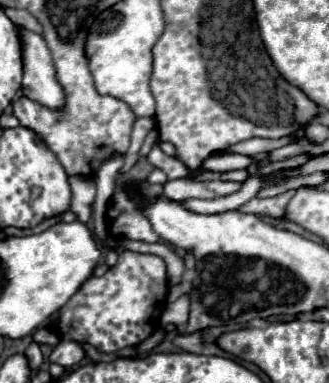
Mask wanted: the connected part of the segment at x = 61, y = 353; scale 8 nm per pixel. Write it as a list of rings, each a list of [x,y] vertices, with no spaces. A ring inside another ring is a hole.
[[[61,341],[53,353],[51,353],[51,363],[59,363],[63,367],[73,367],[85,357],[85,351],[77,341]]]

